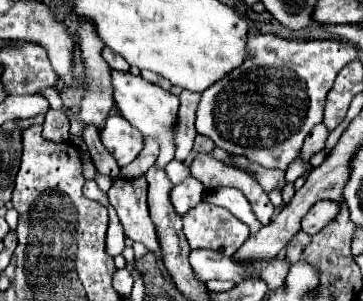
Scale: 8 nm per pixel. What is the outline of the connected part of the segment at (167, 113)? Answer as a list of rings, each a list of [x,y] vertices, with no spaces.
[[[113,70],[113,88],[115,88],[115,102],[123,118],[127,118],[137,130],[145,134],[145,138],[153,138],[159,144],[159,158],[157,166],[167,166],[173,160],[175,144],[173,144],[173,130],[177,126],[177,110],[179,98],[171,92],[157,88],[155,84],[143,80],[141,76],[133,76],[131,72],[117,72]]]

